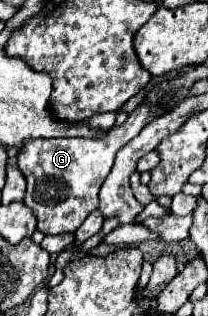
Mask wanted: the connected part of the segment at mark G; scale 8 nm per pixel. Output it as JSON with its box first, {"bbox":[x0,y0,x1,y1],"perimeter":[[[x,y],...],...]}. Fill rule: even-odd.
{"bbox":[18,103,150,235],"perimeter":[[[140,103],[126,119],[124,125],[112,127],[102,139],[32,139],[26,141],[24,149],[18,153],[18,167],[28,181],[28,191],[24,203],[34,211],[38,225],[36,229],[44,235],[56,233],[74,233],[82,221],[98,209],[98,191],[104,179],[108,177],[116,153],[130,139],[134,139],[140,129],[150,121],[148,105]],[[52,199],[52,201],[40,201]]]}

